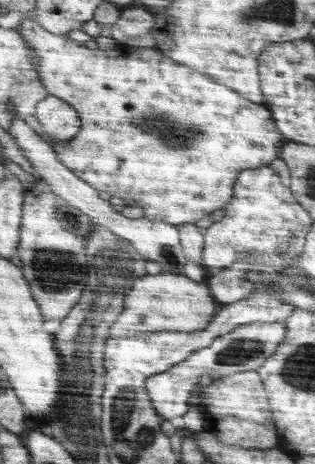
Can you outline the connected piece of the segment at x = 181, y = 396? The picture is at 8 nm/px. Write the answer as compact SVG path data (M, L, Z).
M257 322L239 326L232 333L218 336L209 348L198 349L181 364L174 364L169 371L150 377L150 397L154 397L154 409L163 420L183 416L189 409L189 398L194 388L198 388L202 373L210 373L217 380L236 372L257 370L280 347L285 335L284 322Z

